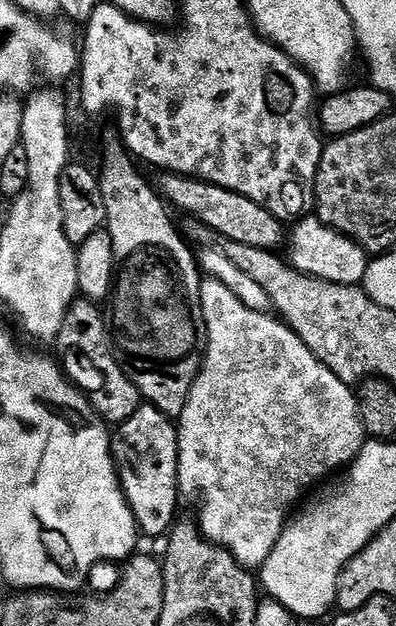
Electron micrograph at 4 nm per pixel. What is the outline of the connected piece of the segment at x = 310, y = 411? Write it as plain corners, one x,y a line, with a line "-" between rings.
206,278
204,282
201,287
201,303
199,299
199,319
203,324
203,362
189,391
185,408
179,416
179,422
176,424
177,490
182,500
190,499
191,502
197,503
195,522
204,538
229,551
242,567
260,569
271,553
271,549
277,544
277,538
285,529
285,524
291,515
289,507
295,506
300,501
301,494
308,487
315,486
320,479
327,478
332,471
340,472
348,468
361,451
367,436
365,426
361,423
359,399
354,388
339,377
335,377
331,369
324,367
290,327
285,326
280,318
271,319
268,316
270,314
247,309
247,305
243,305
243,301
239,301
239,297
235,297
235,293
231,293
231,289
227,289
217,279

